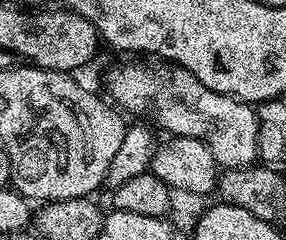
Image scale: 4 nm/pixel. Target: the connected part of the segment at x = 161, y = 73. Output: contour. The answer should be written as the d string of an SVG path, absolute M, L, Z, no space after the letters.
M157 62L152 68L149 64L121 64L109 72L105 80L105 88L109 91L108 99L118 109L126 113L138 112L138 117L145 118L150 112L153 115L152 123L158 129L169 132L170 137L186 136L187 138L199 138L211 150L215 162L225 170L230 168L248 168L258 159L257 139L259 138L259 126L257 125L256 111L250 105L237 100L233 96L224 96L199 82L199 78L192 76L186 68L174 66L169 62Z

